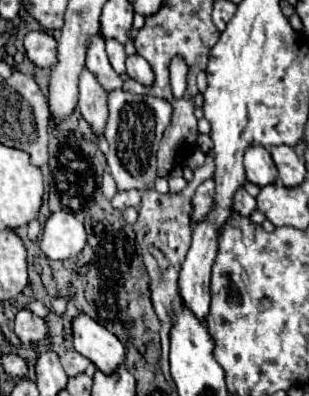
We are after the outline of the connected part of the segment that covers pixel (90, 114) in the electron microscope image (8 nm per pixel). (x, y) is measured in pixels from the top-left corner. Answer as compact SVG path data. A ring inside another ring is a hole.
M84 69L80 75L78 107L80 107L82 117L88 121L90 129L94 129L94 133L102 135L106 117L108 117L108 101L106 101L106 93L102 91L96 77L88 69Z

